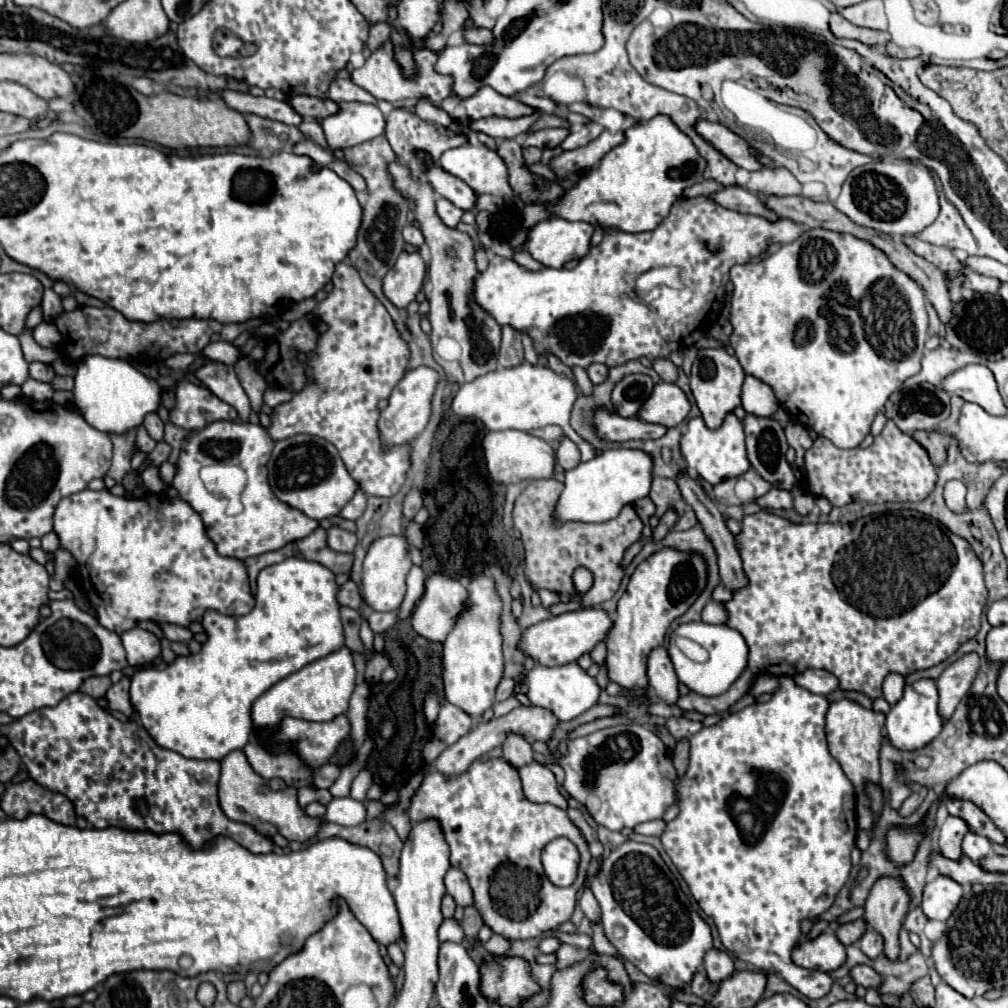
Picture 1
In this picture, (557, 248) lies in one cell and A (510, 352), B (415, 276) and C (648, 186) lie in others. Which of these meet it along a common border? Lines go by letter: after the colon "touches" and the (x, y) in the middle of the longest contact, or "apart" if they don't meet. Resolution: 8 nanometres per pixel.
A: apart
B: apart
C: touches (573, 220)

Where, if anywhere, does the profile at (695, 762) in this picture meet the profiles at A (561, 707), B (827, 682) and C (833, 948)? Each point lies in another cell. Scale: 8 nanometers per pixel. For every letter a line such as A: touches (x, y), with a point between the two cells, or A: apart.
A: apart
B: touches (806, 688)
C: touches (804, 966)

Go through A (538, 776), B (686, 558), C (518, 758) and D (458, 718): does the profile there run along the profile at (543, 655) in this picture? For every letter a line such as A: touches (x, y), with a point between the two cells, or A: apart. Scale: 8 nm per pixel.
A: apart
B: touches (610, 628)
C: apart
D: apart

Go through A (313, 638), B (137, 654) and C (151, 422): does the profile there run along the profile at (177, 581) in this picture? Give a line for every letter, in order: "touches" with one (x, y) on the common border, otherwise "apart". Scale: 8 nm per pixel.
A: touches (230, 615)
B: touches (128, 629)
C: apart

